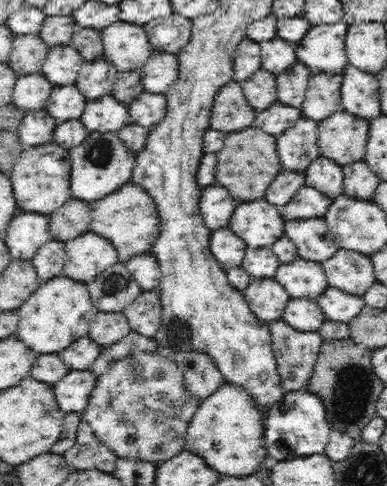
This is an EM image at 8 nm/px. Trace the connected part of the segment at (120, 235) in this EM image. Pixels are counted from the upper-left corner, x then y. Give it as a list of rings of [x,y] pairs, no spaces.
[[[122,185],[115,193],[93,202],[91,208],[91,231],[114,246],[120,263],[127,264],[132,258],[147,254],[155,246],[161,232],[159,213],[150,194],[140,185]]]

